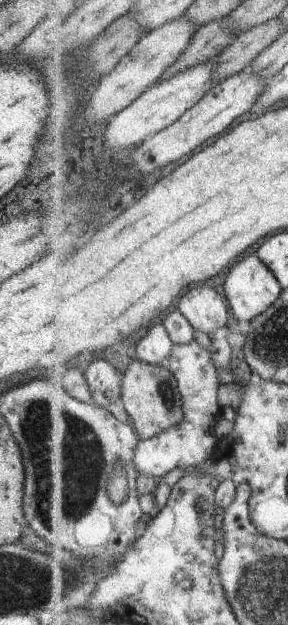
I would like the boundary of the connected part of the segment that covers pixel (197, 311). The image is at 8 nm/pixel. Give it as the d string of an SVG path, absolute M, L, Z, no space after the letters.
M206 285L194 287L194 293L190 287L188 293L181 297L178 308L195 329L207 334L226 327L230 319L224 297L220 297L214 289Z

